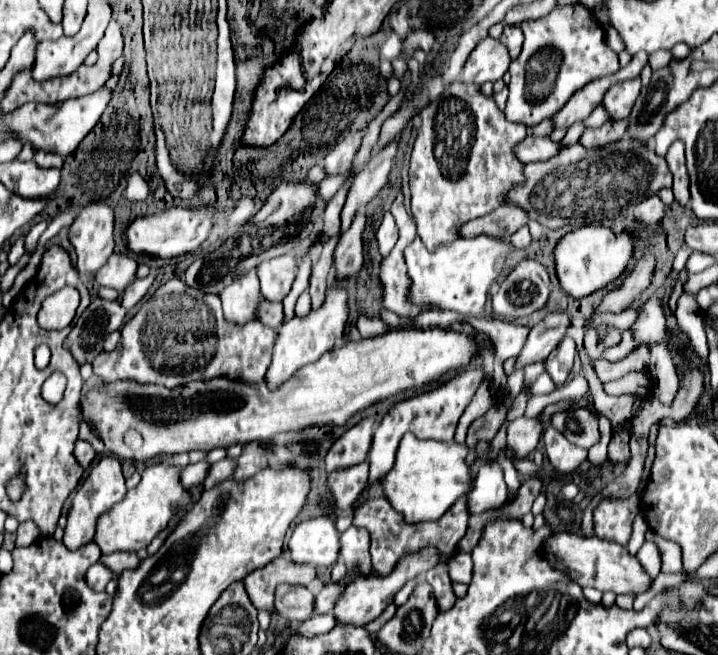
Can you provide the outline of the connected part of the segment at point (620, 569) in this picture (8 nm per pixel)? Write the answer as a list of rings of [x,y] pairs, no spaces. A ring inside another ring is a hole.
[[[571,531],[555,533],[547,541],[547,551],[553,553],[561,561],[563,567],[579,573],[581,587],[593,587],[593,589],[599,589],[601,593],[613,591],[615,595],[637,597],[637,595],[649,591],[653,585],[653,579],[643,569],[643,565],[637,561],[637,557],[629,555],[629,551],[623,545],[603,541],[599,537],[581,537]]]

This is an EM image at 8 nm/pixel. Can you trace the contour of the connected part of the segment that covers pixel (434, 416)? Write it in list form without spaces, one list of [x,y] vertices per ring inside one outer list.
[[[465,369],[465,371],[459,371],[455,377],[447,379],[437,389],[425,391],[421,395],[413,395],[409,399],[395,403],[389,409],[389,413],[383,417],[383,421],[379,423],[379,427],[375,429],[375,435],[373,435],[369,483],[379,481],[393,467],[397,445],[407,431],[411,431],[417,439],[435,439],[435,441],[443,441],[443,443],[451,441],[455,435],[455,429],[457,429],[459,417],[463,415],[465,407],[471,403],[473,395],[481,383],[483,383],[481,369]]]

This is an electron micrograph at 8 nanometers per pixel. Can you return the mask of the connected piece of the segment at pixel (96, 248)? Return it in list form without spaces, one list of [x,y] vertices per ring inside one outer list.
[[[97,201],[97,203],[89,203],[81,207],[77,213],[77,219],[69,227],[69,241],[77,253],[77,271],[81,277],[91,279],[93,273],[101,269],[107,263],[109,255],[113,253],[113,245],[115,245],[113,243],[113,217],[115,217],[113,209],[107,203]]]

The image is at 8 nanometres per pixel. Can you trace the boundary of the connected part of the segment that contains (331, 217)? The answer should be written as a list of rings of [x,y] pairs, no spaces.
[[[347,181],[345,187],[339,189],[337,195],[329,201],[329,205],[327,205],[325,213],[323,213],[323,227],[321,227],[321,231],[319,231],[317,243],[321,243],[321,241],[325,241],[325,239],[333,237],[333,235],[339,231],[339,213],[341,213],[341,207],[343,207],[343,203],[345,203],[349,185],[351,185],[351,181]]]

